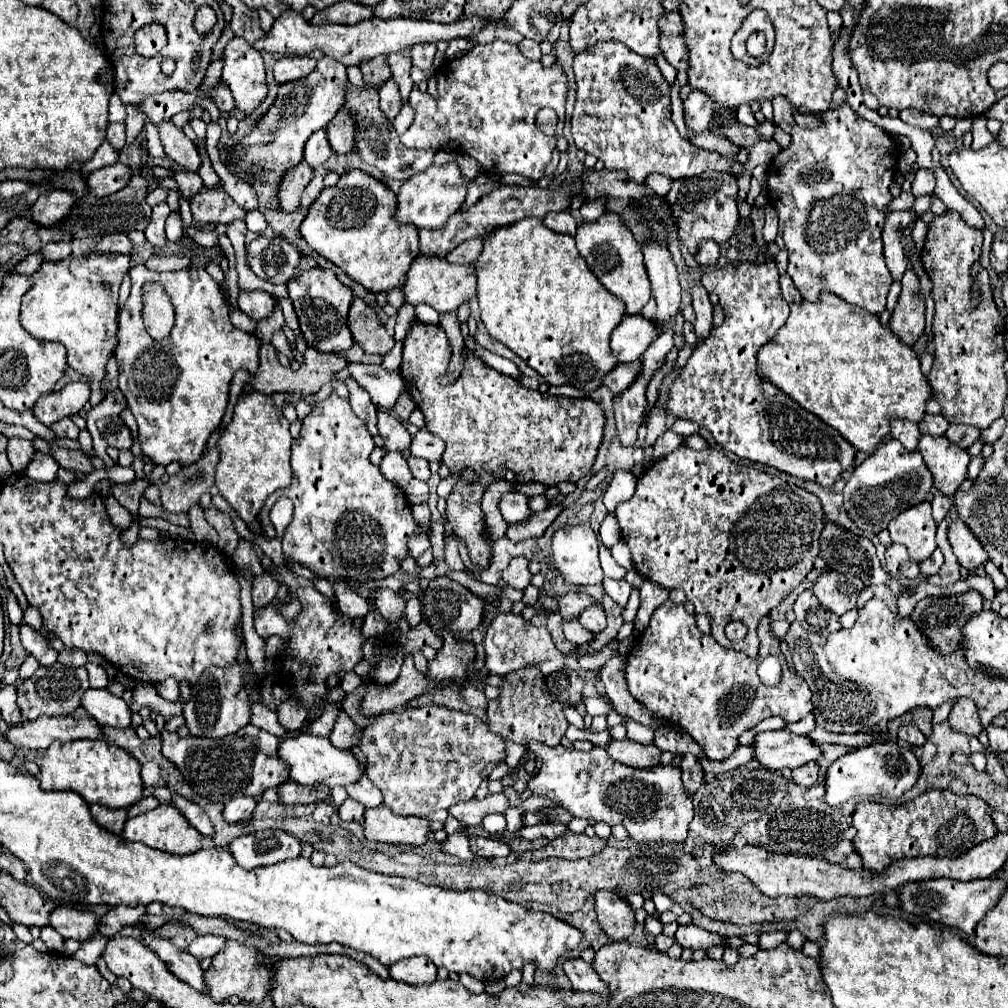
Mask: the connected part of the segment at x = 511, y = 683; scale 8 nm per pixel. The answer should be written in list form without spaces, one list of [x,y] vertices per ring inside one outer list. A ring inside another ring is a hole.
[[[521,668],[517,672],[509,672],[501,686],[501,696],[489,700],[487,706],[489,728],[505,740],[527,744],[531,740],[543,742],[547,746],[557,746],[567,730],[567,720],[561,710],[561,704],[551,696],[545,686],[545,676],[537,672],[537,668]]]

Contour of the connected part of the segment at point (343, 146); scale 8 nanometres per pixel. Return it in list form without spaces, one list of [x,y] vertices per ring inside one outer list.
[[[343,108],[325,128],[331,148],[337,154],[349,154],[355,146],[355,124],[353,124],[353,114]]]

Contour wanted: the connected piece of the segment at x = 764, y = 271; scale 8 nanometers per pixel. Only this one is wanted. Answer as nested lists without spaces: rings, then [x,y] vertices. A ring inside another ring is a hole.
[[[767,260],[763,264],[729,264],[711,272],[703,272],[701,282],[707,288],[707,292],[715,292],[719,296],[719,306],[723,308],[725,320],[719,328],[711,330],[711,336],[703,342],[703,346],[699,344],[693,350],[687,364],[679,370],[677,378],[669,386],[665,412],[671,412],[675,418],[691,420],[707,428],[721,448],[737,454],[739,458],[773,466],[791,476],[815,480],[823,488],[831,488],[837,476],[853,464],[855,448],[847,444],[847,440],[835,428],[823,424],[823,420],[819,420],[815,414],[801,408],[775,384],[771,384],[769,380],[761,380],[757,368],[759,348],[765,342],[771,342],[777,330],[789,318],[789,304],[781,296],[779,272],[775,262]]]

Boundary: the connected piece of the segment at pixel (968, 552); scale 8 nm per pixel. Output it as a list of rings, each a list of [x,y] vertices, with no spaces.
[[[957,518],[949,526],[949,542],[951,542],[951,548],[953,548],[955,556],[959,558],[961,566],[967,570],[977,570],[989,558],[981,546],[981,542],[977,540],[977,536],[973,536],[973,532],[969,532],[967,524],[961,518]]]

